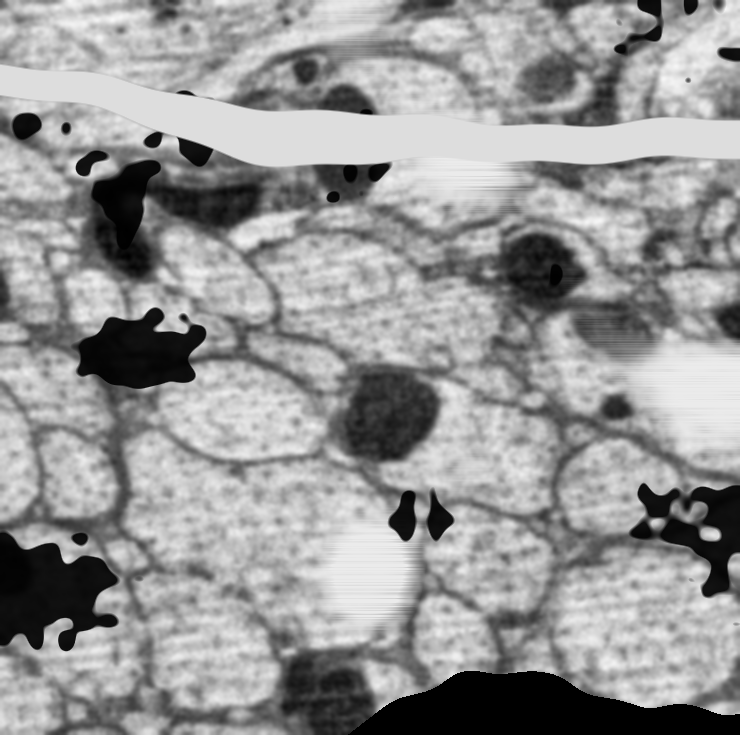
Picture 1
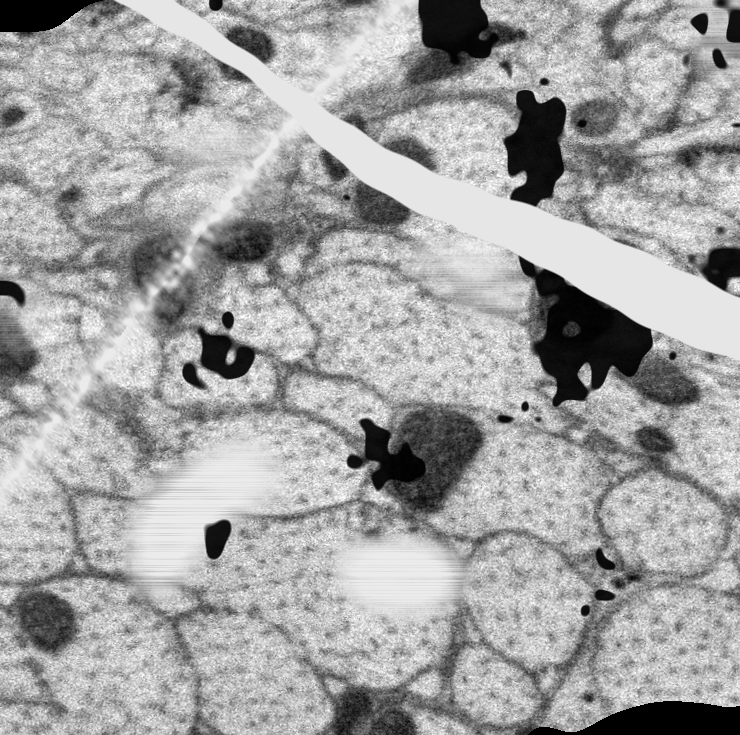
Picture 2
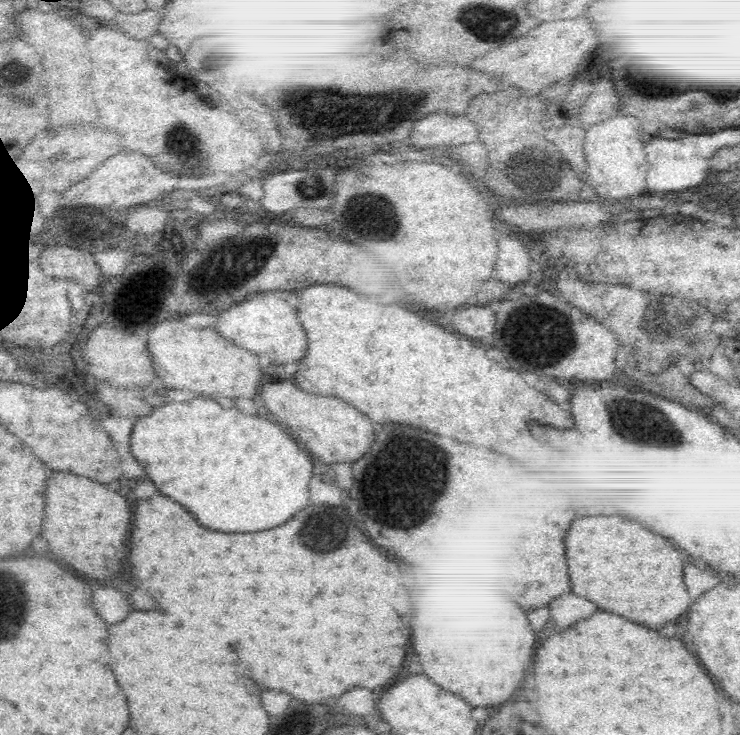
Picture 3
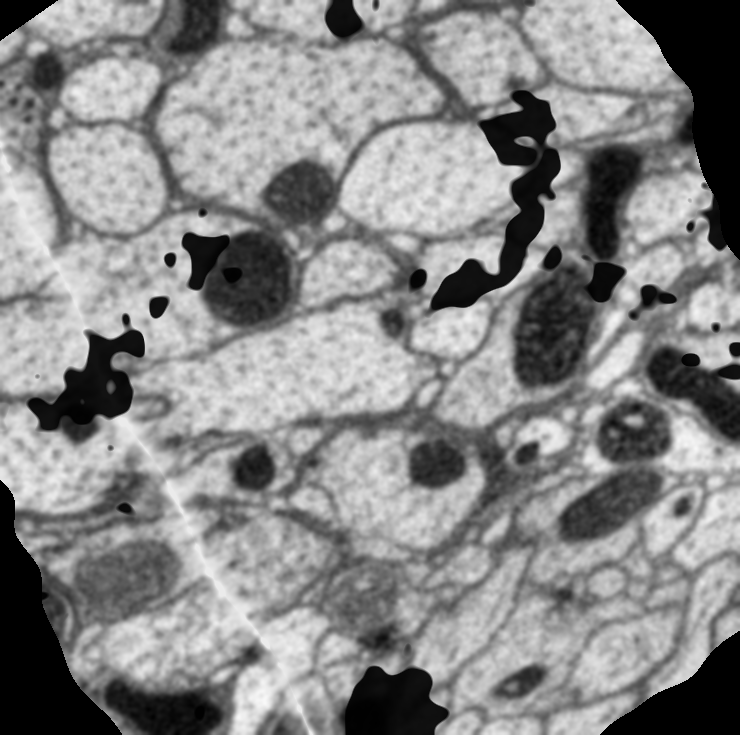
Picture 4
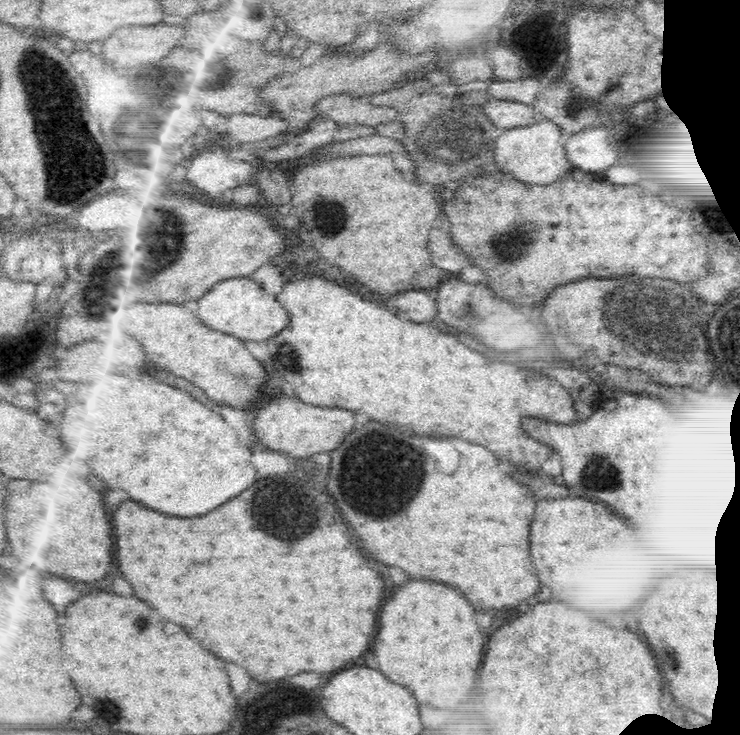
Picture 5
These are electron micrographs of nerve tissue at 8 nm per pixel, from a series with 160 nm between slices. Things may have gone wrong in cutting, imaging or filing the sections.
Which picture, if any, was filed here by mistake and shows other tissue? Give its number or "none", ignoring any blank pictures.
none

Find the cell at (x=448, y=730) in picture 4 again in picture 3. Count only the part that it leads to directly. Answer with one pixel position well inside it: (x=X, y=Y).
(x=561, y=0)

